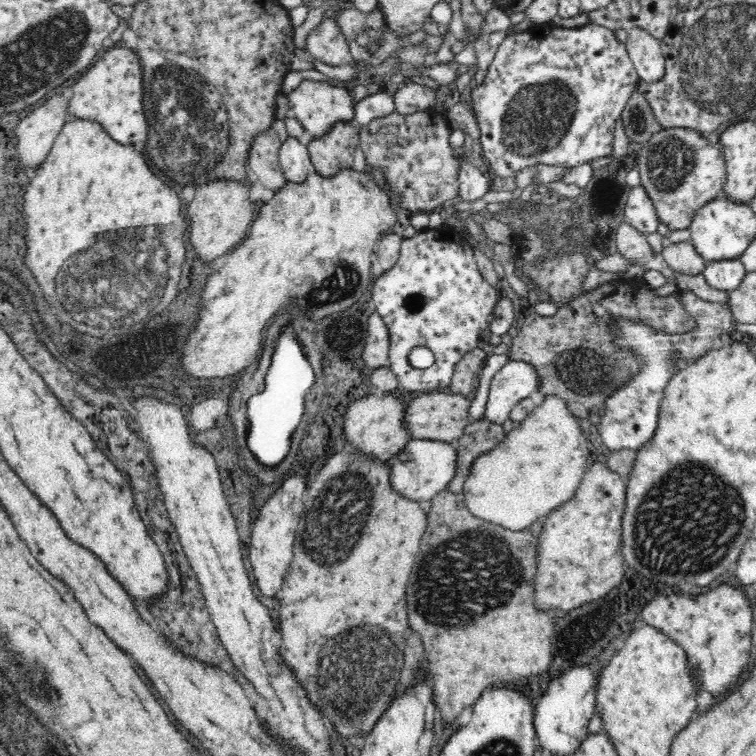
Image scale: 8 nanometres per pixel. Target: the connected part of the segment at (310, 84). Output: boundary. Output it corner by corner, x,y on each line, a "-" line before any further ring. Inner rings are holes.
304,80
296,90
286,94
286,99
288,99
291,115
300,121
307,139
322,136
336,123
352,122
354,119
354,99
350,95
350,90
329,80
320,82

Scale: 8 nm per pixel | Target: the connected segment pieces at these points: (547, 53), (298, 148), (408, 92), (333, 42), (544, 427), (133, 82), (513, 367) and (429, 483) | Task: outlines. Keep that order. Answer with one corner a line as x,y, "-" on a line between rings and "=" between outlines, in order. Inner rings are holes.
550,22
548,23
540,23
540,24
533,24
529,27
526,31
522,31
520,33
514,33
513,35
508,35
503,41
502,44
498,47
496,51
494,60
492,64
486,69
486,76
485,79
478,84
478,86
471,91
471,103
473,107
473,112
475,113
475,117
477,118
477,123
479,126
480,136
479,142
483,148
483,154
486,157
486,160
489,162
489,170
490,170
490,177
499,176
500,178
510,178
510,176
516,176
519,170
522,168
528,168
528,166
536,166
537,164
549,164
550,166
566,166
568,168
572,168
584,163
589,163
591,160
595,158
600,158
602,156
610,156
613,152
613,138
614,138
614,125
616,124
616,120
620,118
624,107
626,106
628,100
632,96
632,93
639,88
639,84
641,82
640,77
637,76
636,69
633,66
633,62
629,58
629,54
627,48
625,47
624,43
621,43
618,39
616,39
616,35
614,35
615,31
607,29
606,27
588,23
587,25
580,25
579,27
574,28
564,28
564,27
552,27
=
288,137
280,145
279,165
285,179
294,183
304,182
306,177
315,171
306,141
295,137
=
408,83
399,86
393,97
395,112
401,115
430,111
436,104
436,91
422,84
=
331,12
325,14
319,25
311,30
304,50
309,52
312,58
331,66
353,61
345,34
340,30
338,21
=
546,395
544,401
534,409
524,422
515,424
494,450
476,458
464,482
463,497
467,508
474,516
491,523
495,529
504,527
512,532
521,531
536,520
544,519
546,514
556,510
576,494
588,467
588,434
582,431
578,418
573,416
568,407
568,401
=
107,47
106,51
98,58
96,65
82,75
73,85
73,96
69,100
68,112
70,117
80,117
86,120
96,120
102,123
106,133
120,144
136,144
148,138
148,119
144,111
144,77
142,74
140,57
136,50
127,47
=
509,359
490,382
485,419
501,426
522,399
538,391
538,376
528,361
=
412,438
406,442
406,448
390,462
390,483
404,497
429,505
431,498
434,498
454,478
456,460
458,460
456,444

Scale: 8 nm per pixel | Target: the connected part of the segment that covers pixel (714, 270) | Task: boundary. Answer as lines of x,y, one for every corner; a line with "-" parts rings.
740,259
710,260
706,261
702,274
710,287
730,293
740,287
747,271

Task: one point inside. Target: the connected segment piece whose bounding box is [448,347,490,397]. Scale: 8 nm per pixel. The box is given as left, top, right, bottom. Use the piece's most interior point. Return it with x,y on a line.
465,379

